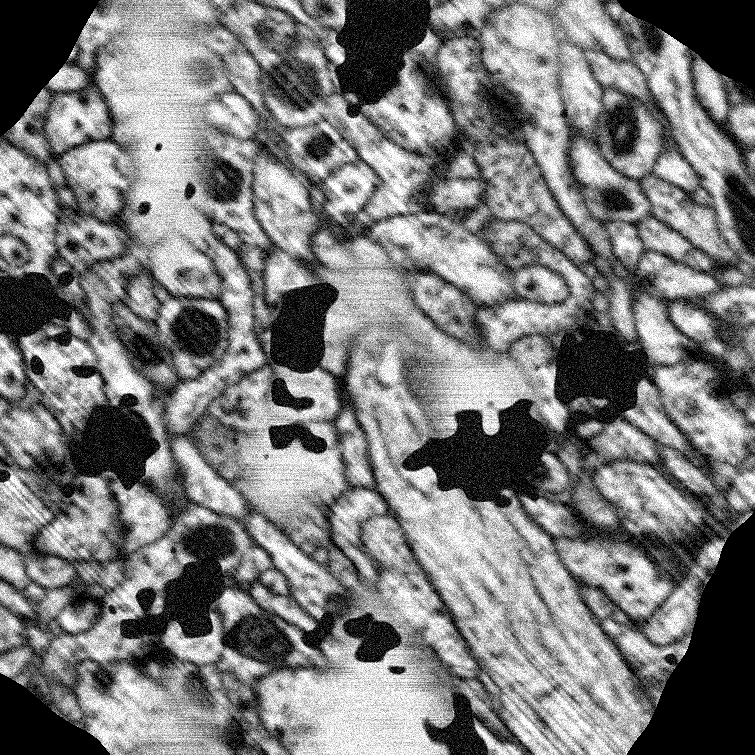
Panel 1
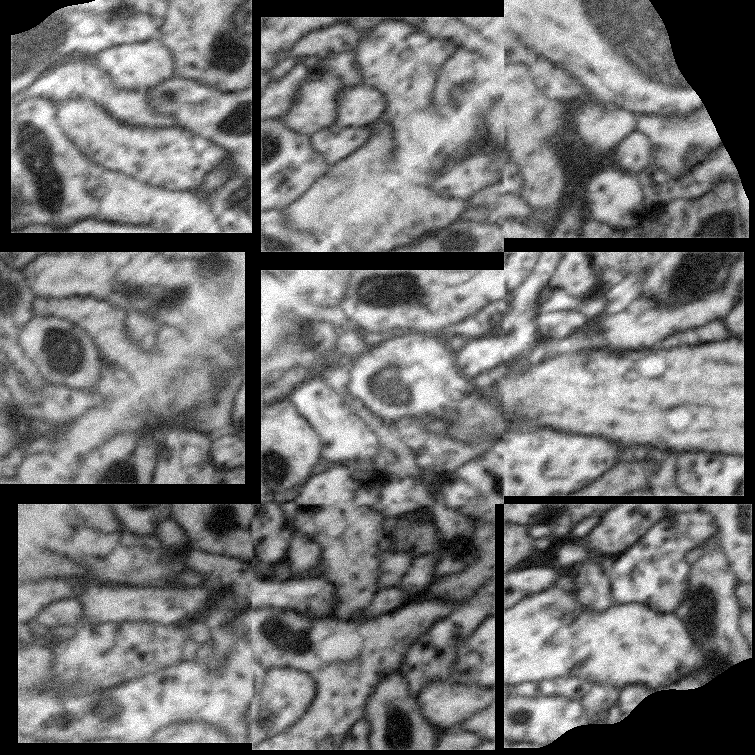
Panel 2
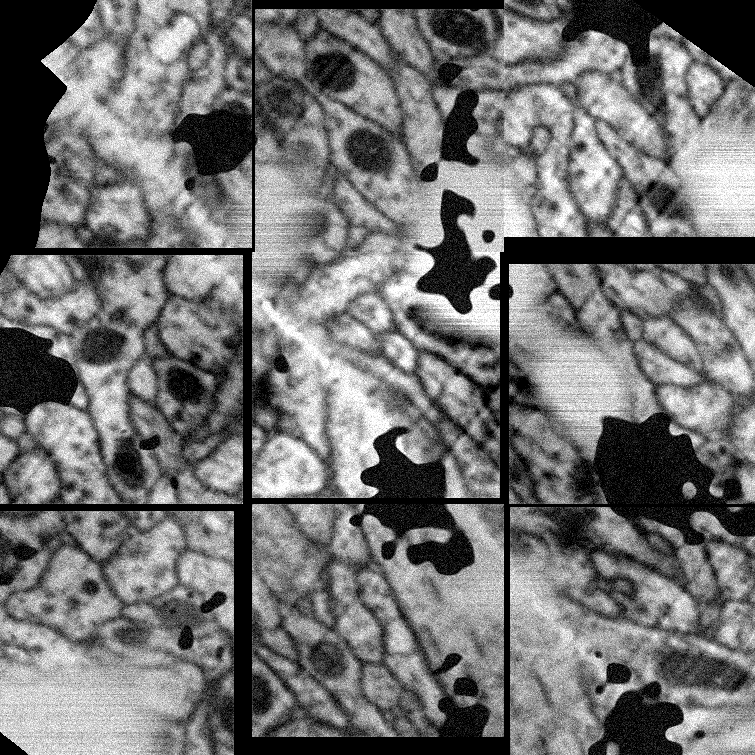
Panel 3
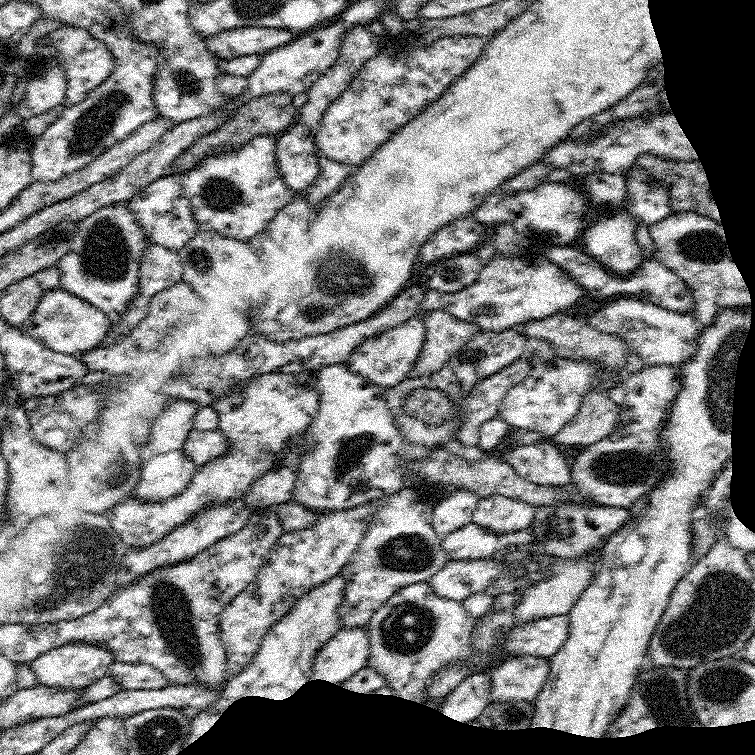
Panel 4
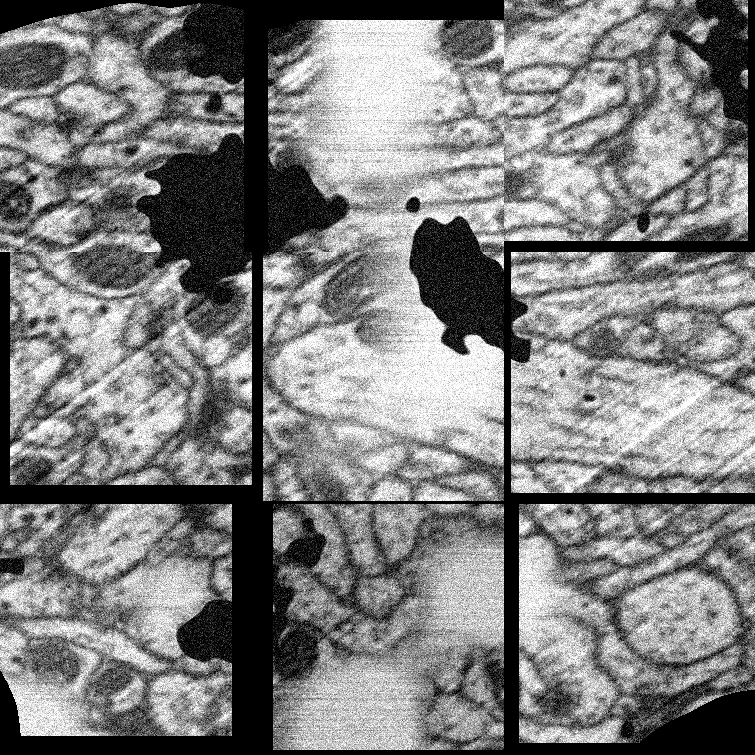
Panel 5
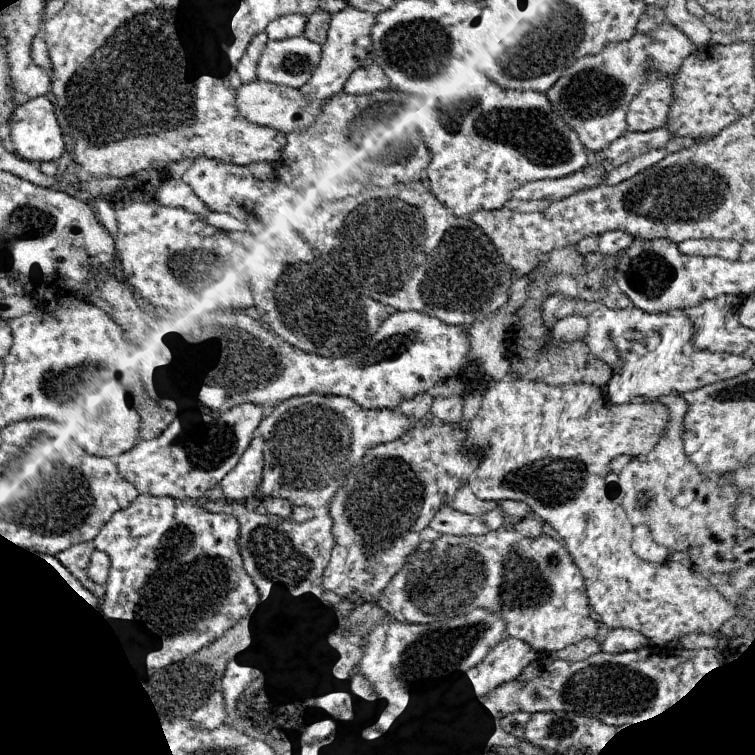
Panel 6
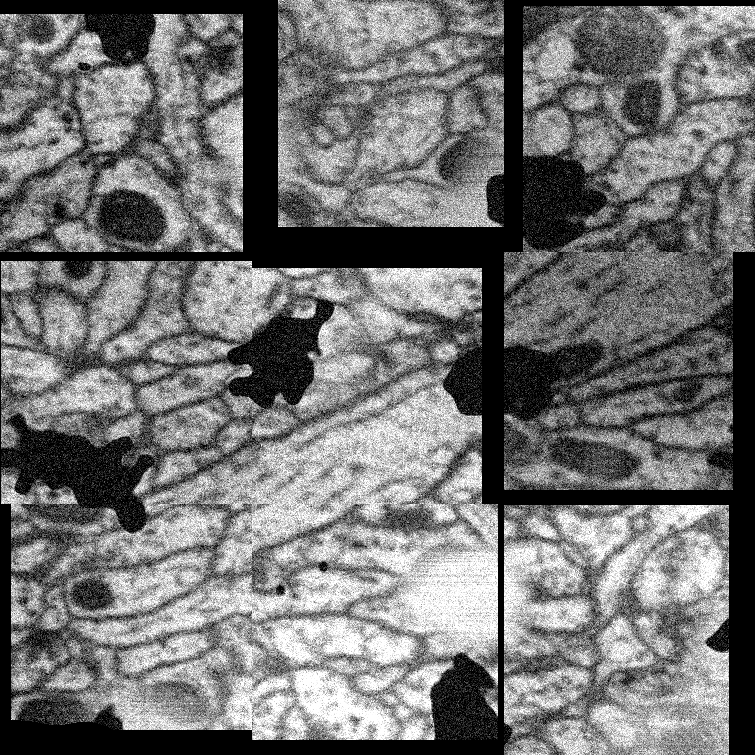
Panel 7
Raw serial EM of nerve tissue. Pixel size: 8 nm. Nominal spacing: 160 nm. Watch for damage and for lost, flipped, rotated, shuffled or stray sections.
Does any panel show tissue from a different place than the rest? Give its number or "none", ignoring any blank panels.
6

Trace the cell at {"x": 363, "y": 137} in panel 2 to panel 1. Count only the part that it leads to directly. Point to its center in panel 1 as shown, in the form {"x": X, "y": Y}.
{"x": 626, "y": 244}

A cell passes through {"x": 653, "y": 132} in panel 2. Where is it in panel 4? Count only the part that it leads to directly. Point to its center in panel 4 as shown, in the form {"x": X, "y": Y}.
{"x": 723, "y": 270}

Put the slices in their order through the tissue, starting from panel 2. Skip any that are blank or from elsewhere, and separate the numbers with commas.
2, 4, 1, 3, 7, 5

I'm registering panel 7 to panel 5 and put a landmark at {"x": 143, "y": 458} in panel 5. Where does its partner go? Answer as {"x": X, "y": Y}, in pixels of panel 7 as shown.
{"x": 18, "y": 86}

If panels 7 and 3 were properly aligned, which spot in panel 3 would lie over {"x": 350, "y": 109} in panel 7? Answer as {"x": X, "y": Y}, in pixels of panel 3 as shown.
{"x": 541, "y": 172}

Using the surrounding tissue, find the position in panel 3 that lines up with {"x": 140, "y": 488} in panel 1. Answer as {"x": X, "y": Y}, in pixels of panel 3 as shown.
{"x": 115, "y": 560}

